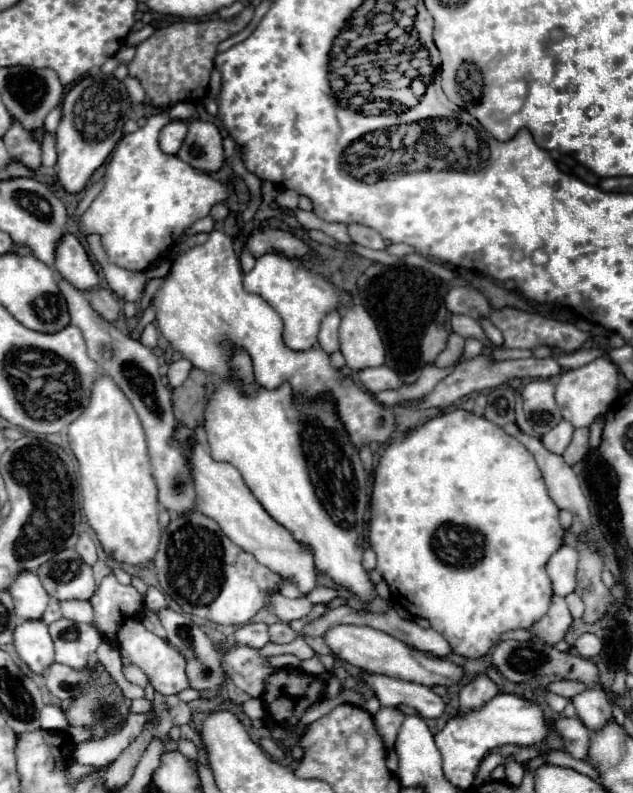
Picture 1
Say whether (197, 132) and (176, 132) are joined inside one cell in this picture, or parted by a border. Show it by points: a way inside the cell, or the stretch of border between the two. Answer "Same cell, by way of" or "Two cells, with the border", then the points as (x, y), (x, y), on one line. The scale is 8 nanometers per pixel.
Two cells, with the border (177, 155), (178, 151), (180, 151), (180, 149), (183, 147), (184, 139), (186, 139), (186, 137), (188, 136), (188, 120)

